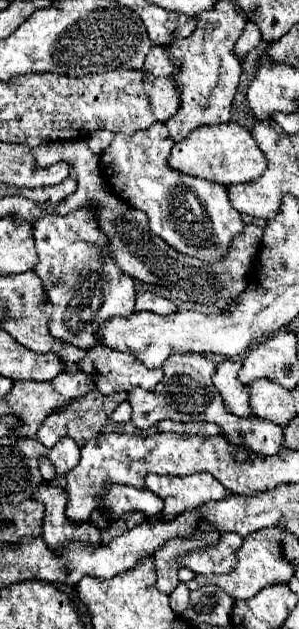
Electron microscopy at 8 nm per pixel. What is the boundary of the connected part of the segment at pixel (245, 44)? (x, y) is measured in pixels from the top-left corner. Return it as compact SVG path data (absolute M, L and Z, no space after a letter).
M248 21L246 27L244 27L244 33L240 35L240 39L238 39L236 47L234 47L234 53L238 53L238 59L244 59L244 55L246 55L252 47L256 47L260 41L262 41L262 33L260 33L258 25L252 23L252 21Z

